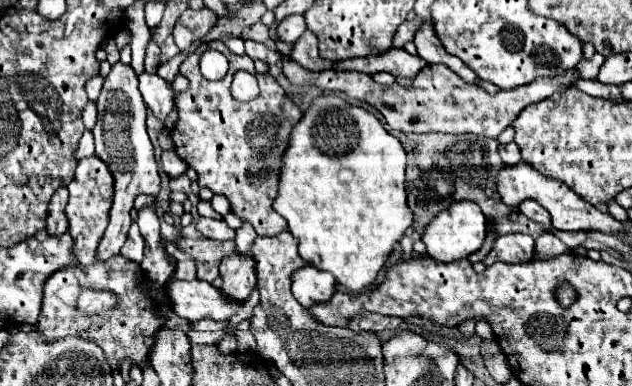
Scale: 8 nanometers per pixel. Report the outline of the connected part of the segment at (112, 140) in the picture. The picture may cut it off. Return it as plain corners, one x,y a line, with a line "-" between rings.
116,63
110,75
104,81
100,99
98,99
98,123
94,127
94,141
96,141
96,155
106,161
114,175
114,205
110,211
110,225
98,245
98,261
108,261
110,257
118,255
132,217
130,211
134,207
134,199
140,193
158,195
160,191
160,175
156,169
152,143
146,133
146,103
138,91
138,77
130,65

